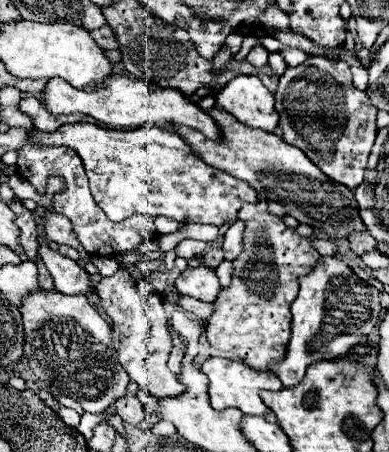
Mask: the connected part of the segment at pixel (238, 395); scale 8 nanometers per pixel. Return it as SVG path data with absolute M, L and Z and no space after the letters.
M208 358L200 370L208 376L208 396L210 396L210 404L214 410L238 408L244 414L262 416L268 422L276 422L274 412L266 404L262 404L260 396L258 396L260 390L280 390L282 388L276 374L260 372L260 370L250 368L242 360L228 360L228 358Z

